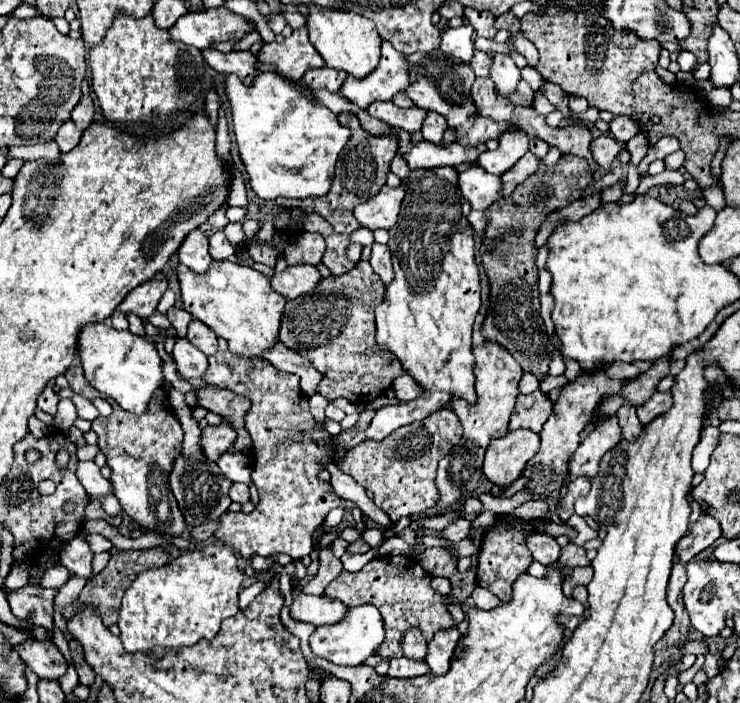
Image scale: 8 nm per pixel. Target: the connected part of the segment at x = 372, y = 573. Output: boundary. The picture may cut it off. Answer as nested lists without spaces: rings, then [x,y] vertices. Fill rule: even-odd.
[[[404,555],[376,557],[356,573],[342,571],[340,577],[326,587],[326,595],[340,599],[348,607],[362,605],[362,603],[376,605],[382,617],[386,619],[386,639],[376,653],[382,655],[384,659],[392,659],[402,655],[400,641],[408,629],[420,629],[424,633],[424,639],[430,641],[436,631],[450,629],[456,625],[452,615],[446,611],[442,603],[442,595],[432,589],[430,581],[432,577],[424,573],[424,569],[420,569],[420,563],[414,557],[404,557]],[[402,617],[404,617],[404,623],[402,623]]]

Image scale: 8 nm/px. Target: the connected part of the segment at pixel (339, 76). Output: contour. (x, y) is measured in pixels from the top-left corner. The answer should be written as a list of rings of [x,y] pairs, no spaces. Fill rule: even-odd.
[[[320,67],[320,69],[310,69],[306,71],[306,75],[302,77],[302,81],[310,87],[310,89],[328,89],[328,91],[338,91],[344,83],[348,75],[340,69],[332,69],[332,67]]]

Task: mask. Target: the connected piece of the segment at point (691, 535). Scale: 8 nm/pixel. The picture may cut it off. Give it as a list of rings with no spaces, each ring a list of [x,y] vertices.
[[[700,515],[700,519],[690,527],[688,535],[680,541],[680,545],[676,547],[676,555],[682,563],[688,563],[690,559],[694,559],[698,553],[702,553],[704,549],[712,547],[714,541],[722,535],[720,525],[712,521],[710,515]]]

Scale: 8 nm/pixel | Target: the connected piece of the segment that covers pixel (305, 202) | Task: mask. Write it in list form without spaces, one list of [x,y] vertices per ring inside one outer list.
[[[340,113],[338,115],[340,125],[350,129],[350,139],[348,145],[344,147],[344,153],[340,153],[340,161],[336,163],[336,175],[332,179],[332,187],[324,197],[308,197],[308,199],[276,199],[276,205],[282,209],[290,209],[290,207],[300,207],[308,213],[318,213],[322,215],[338,233],[350,235],[354,229],[360,227],[360,223],[356,221],[356,217],[352,215],[352,209],[364,201],[368,201],[370,197],[374,197],[380,187],[386,183],[386,175],[390,171],[390,161],[396,157],[398,153],[398,137],[396,133],[386,133],[384,137],[368,137],[364,133],[364,127],[360,125],[358,117],[354,113]]]

